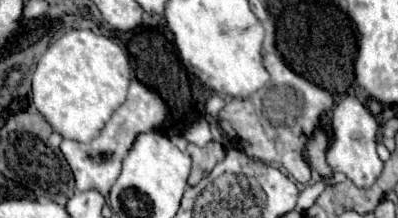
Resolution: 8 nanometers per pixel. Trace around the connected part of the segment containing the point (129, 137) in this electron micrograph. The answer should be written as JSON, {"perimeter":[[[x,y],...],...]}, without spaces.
{"perimeter":[[[131,78],[127,102],[111,116],[111,120],[105,124],[105,128],[99,132],[99,136],[95,136],[91,142],[85,142],[85,144],[81,144],[77,140],[67,140],[67,138],[63,138],[63,142],[61,142],[61,152],[73,170],[77,190],[97,188],[101,194],[107,196],[113,182],[121,174],[121,164],[123,164],[125,156],[129,154],[133,140],[137,140],[139,134],[155,130],[167,118],[169,118],[169,108],[161,100],[161,96],[157,96],[157,92],[153,92],[151,88],[145,88],[145,84],[141,84],[137,78]]]}

